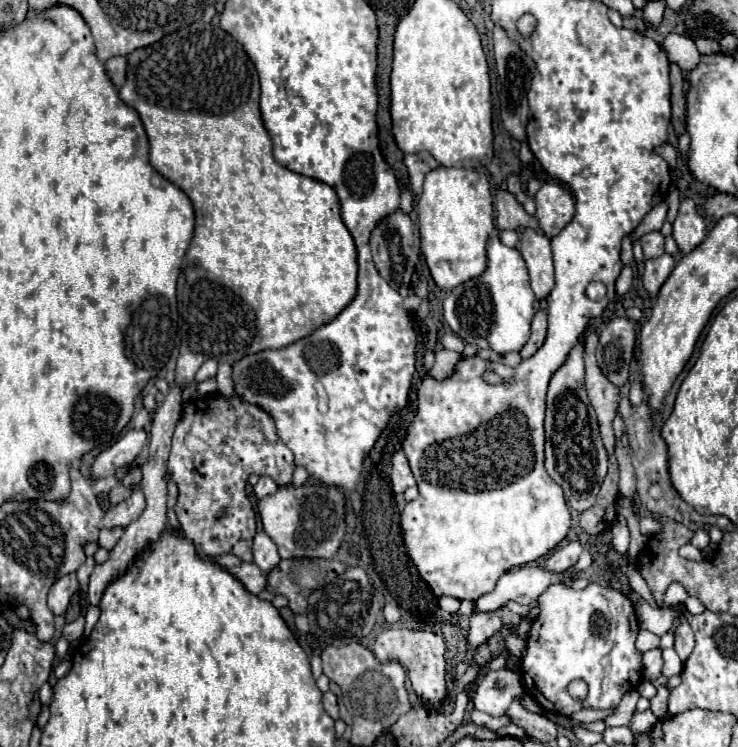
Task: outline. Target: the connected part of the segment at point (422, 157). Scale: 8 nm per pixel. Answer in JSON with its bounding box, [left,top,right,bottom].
[404,153,440,197]

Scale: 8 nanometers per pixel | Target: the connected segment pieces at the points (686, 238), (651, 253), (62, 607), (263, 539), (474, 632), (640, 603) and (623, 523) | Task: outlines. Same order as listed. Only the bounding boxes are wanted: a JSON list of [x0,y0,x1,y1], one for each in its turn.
[[674,199,706,253],[642,231,664,259],[48,573,78,615],[252,531,280,573],[468,611,502,647],[628,591,677,637],[612,516,630,555]]

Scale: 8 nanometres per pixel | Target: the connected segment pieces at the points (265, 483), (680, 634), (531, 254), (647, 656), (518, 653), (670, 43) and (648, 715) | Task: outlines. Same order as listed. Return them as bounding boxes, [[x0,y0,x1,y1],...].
[[254,477,278,499],[674,619,694,661],[518,229,554,299],[644,649,662,681],[505,630,526,659],[662,33,700,71],[632,711,658,731]]

